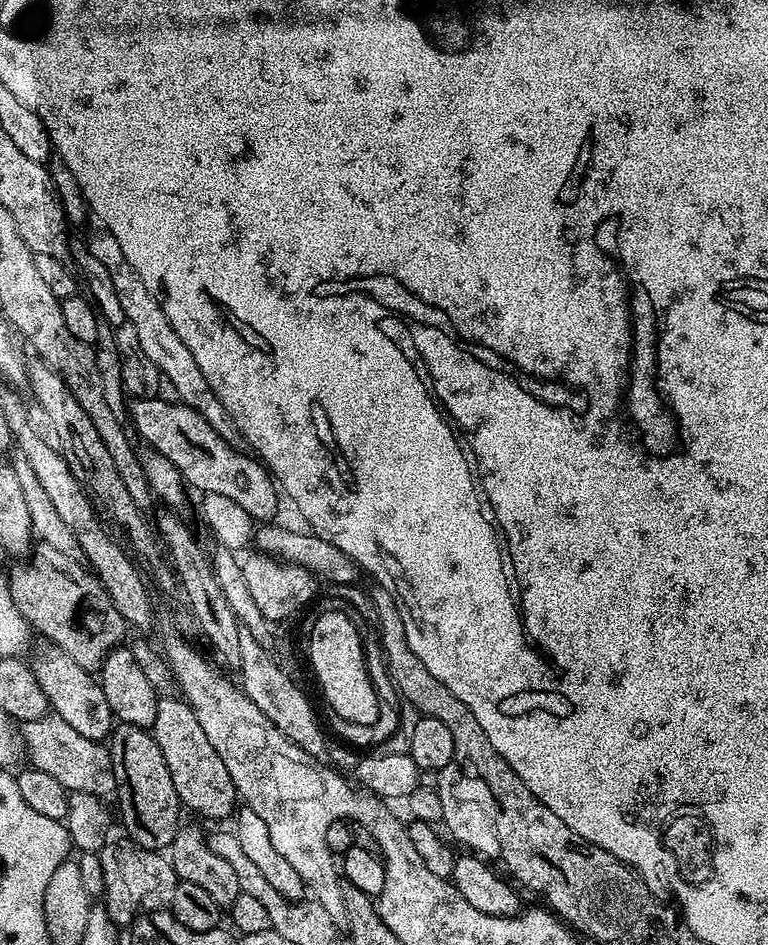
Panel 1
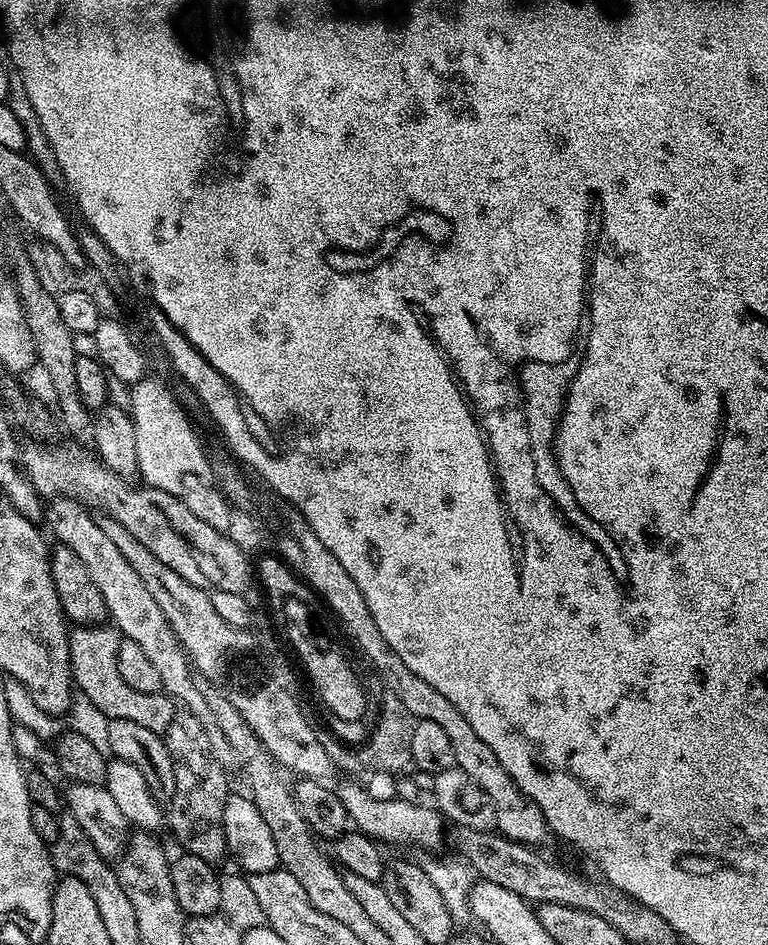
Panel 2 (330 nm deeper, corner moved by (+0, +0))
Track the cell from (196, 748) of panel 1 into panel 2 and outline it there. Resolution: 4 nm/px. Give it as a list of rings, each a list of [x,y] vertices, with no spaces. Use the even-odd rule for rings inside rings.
[[[76,626],[68,633],[68,664],[72,667],[72,679],[79,695],[94,702],[109,720],[126,718],[138,722],[138,726],[146,726],[146,730],[164,733],[176,716],[177,701],[163,691],[142,694],[142,690],[126,686],[122,674],[118,674],[118,646],[122,637],[115,627],[104,627]]]

